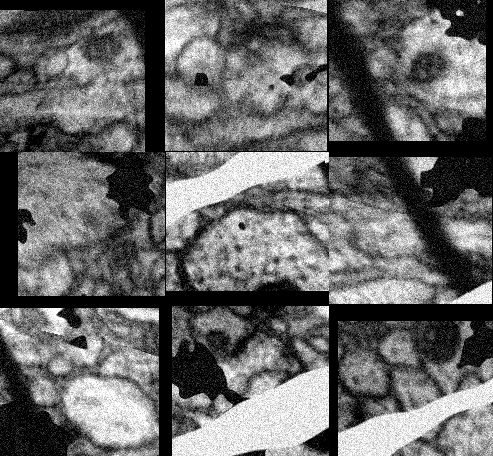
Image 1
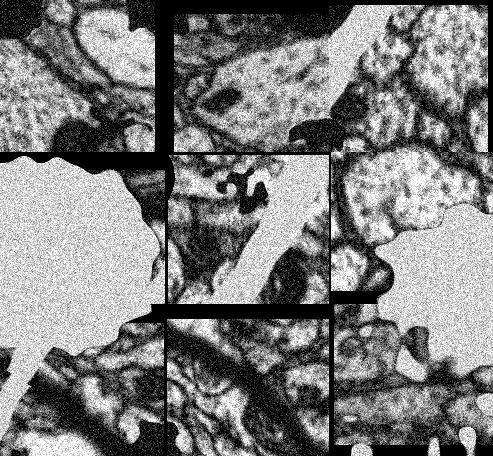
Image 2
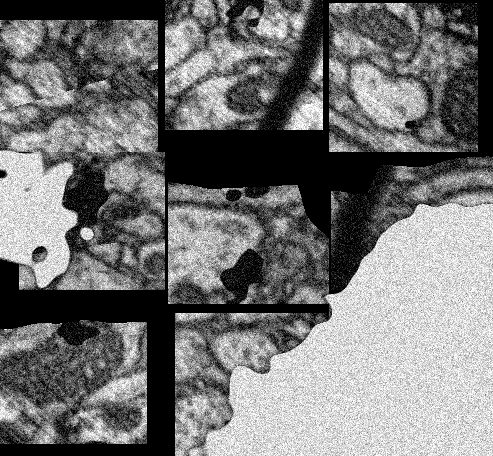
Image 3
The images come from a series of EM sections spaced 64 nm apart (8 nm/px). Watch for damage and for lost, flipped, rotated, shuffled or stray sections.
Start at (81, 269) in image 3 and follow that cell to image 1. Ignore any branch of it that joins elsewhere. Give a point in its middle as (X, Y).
(387, 234)

